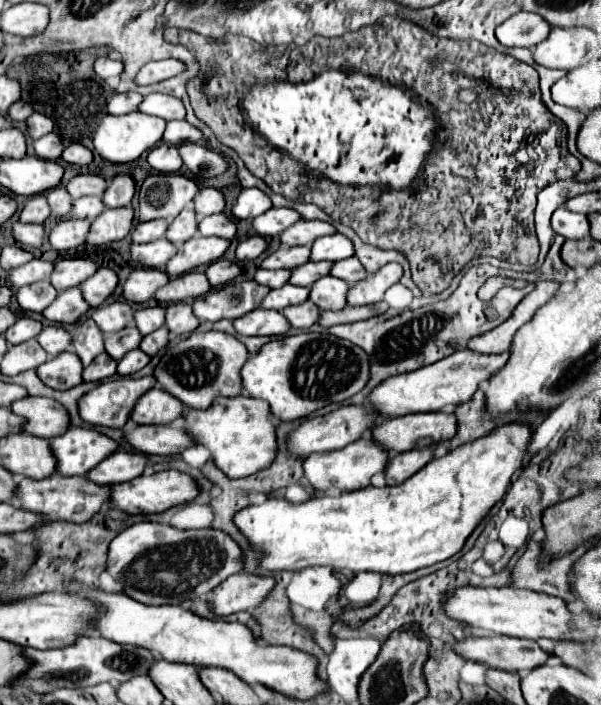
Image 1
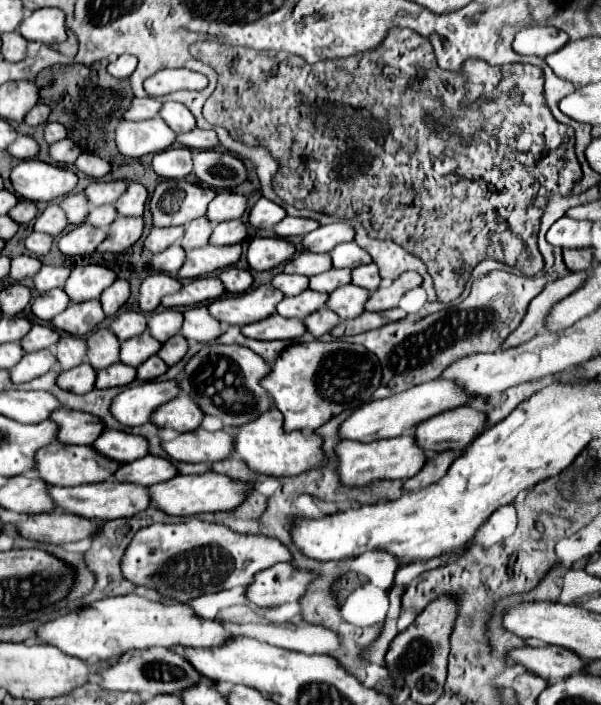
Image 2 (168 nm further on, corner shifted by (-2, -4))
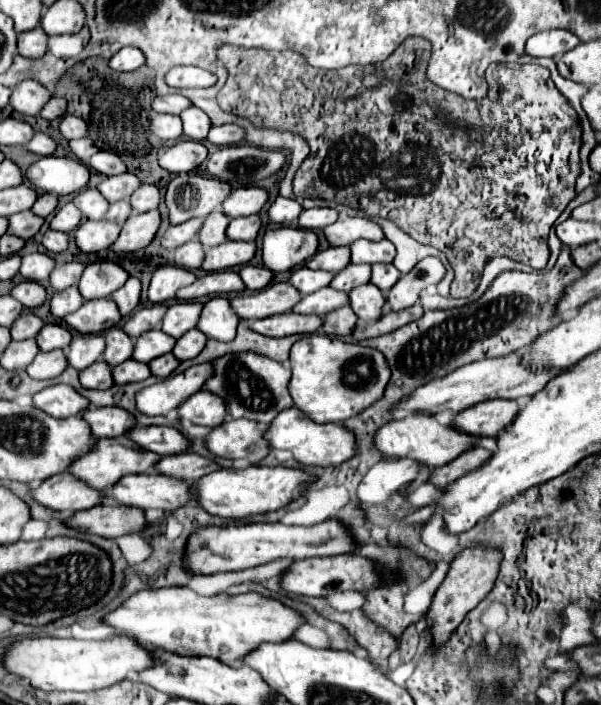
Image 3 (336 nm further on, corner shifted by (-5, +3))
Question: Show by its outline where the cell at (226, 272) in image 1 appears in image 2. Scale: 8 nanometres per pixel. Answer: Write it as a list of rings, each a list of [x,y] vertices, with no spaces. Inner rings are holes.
[[[228,267],[220,273],[220,279],[222,283],[226,285],[228,293],[244,293],[250,289],[252,285],[252,275],[250,271],[244,271],[244,269],[236,269],[236,267]]]

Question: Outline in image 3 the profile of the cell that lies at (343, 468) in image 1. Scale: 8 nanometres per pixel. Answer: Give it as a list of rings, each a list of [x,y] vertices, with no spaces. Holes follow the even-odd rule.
[[[413,414],[403,420],[391,420],[383,424],[373,438],[373,444],[377,452],[385,458],[411,458],[421,464],[427,464],[429,468],[443,466],[443,462],[451,462],[451,458],[457,458],[471,442],[477,442],[479,438],[467,438],[467,434],[455,434],[449,426],[441,426],[433,416]]]

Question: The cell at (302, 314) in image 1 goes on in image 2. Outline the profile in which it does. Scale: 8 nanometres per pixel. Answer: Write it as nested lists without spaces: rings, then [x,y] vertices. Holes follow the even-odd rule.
[[[320,309],[320,311],[312,313],[310,317],[306,317],[306,321],[304,321],[306,329],[316,339],[320,339],[324,333],[330,333],[338,323],[340,323],[340,317],[336,313],[332,313],[330,309]]]

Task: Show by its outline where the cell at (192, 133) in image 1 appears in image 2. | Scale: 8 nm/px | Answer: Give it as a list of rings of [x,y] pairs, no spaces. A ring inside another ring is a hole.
[[[198,127],[194,131],[190,131],[190,133],[178,135],[176,139],[178,139],[178,143],[182,143],[184,147],[190,147],[190,149],[212,149],[212,147],[218,147],[216,131],[202,131]]]

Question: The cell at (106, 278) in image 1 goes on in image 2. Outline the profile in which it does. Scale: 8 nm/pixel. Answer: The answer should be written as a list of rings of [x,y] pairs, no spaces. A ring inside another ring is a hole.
[[[116,279],[116,283],[108,289],[104,289],[104,293],[100,297],[104,313],[108,317],[116,315],[118,309],[128,301],[128,297],[130,297],[130,283],[126,279]]]

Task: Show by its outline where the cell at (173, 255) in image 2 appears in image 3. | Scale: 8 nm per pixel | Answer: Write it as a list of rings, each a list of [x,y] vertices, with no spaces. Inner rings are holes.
[[[191,240],[183,246],[179,246],[175,252],[173,252],[173,260],[177,266],[181,268],[187,268],[187,270],[197,270],[199,268],[199,262],[203,262],[203,246],[199,240]]]

